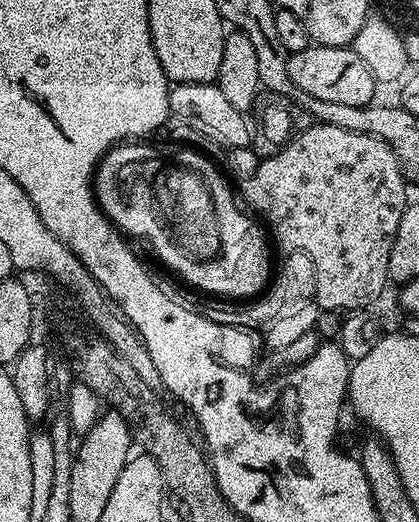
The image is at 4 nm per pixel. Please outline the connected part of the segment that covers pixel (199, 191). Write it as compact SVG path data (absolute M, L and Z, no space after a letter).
M120 143L108 150L99 162L98 168L94 173L94 192L96 200L101 209L104 210L105 217L116 226L117 229L125 234L133 233L136 237L141 237L144 241L149 241L152 244L152 249L177 273L180 277L185 277L192 285L197 285L200 289L205 289L208 293L225 293L223 296L228 299L252 299L257 295L265 292L264 284L268 281L268 276L273 276L274 265L272 269L272 261L268 258L268 245L270 249L270 241L260 234L260 229L247 217L249 214L236 206L236 201L232 198L232 193L228 190L229 182L207 161L204 157L199 157L196 153L191 153L188 149L180 149L173 155L172 161L167 161L158 150L152 145L140 145L144 143Z

